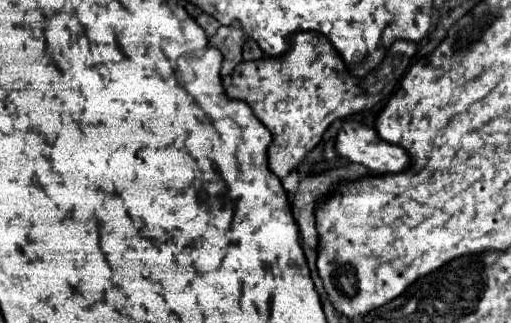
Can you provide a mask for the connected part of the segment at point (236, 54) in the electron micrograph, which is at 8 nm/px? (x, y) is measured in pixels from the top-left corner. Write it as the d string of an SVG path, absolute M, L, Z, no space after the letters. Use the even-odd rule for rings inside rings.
M236 25L220 27L214 37L210 37L210 45L222 53L222 75L234 71L234 67L242 61L242 45L246 43L246 35Z

